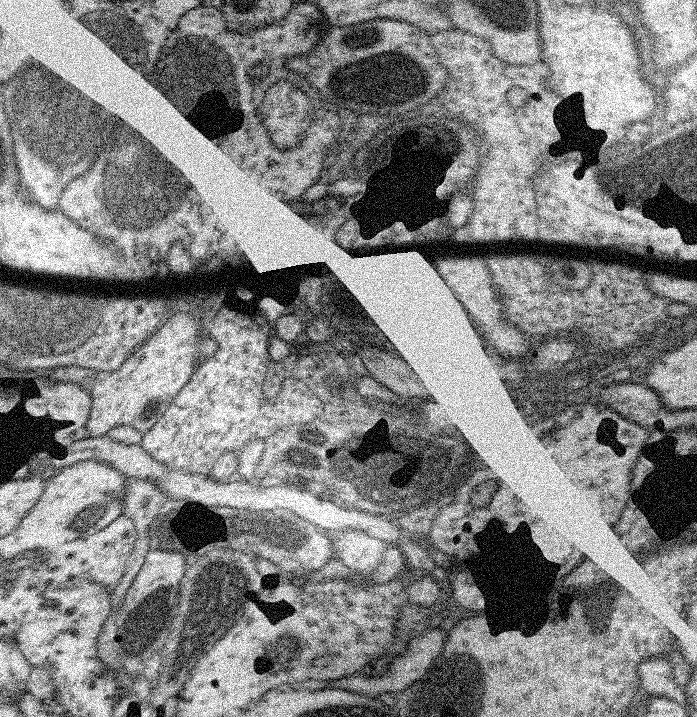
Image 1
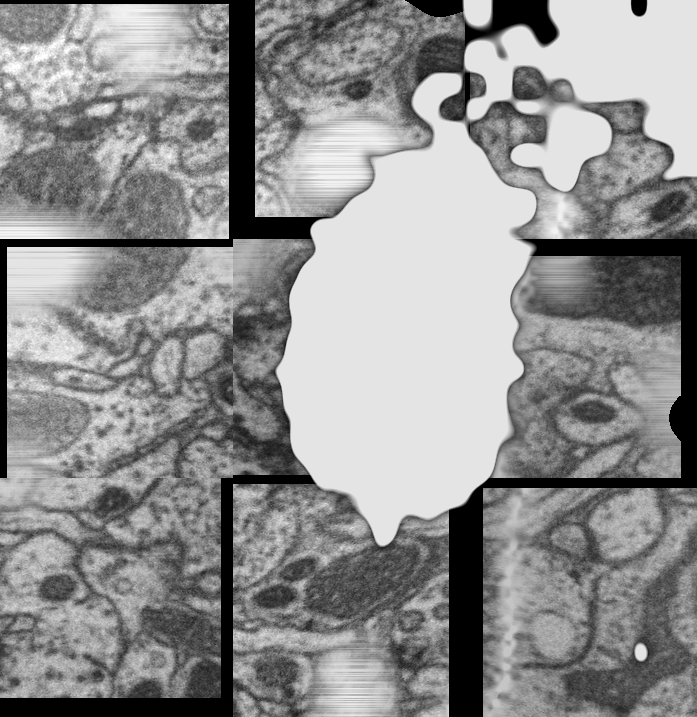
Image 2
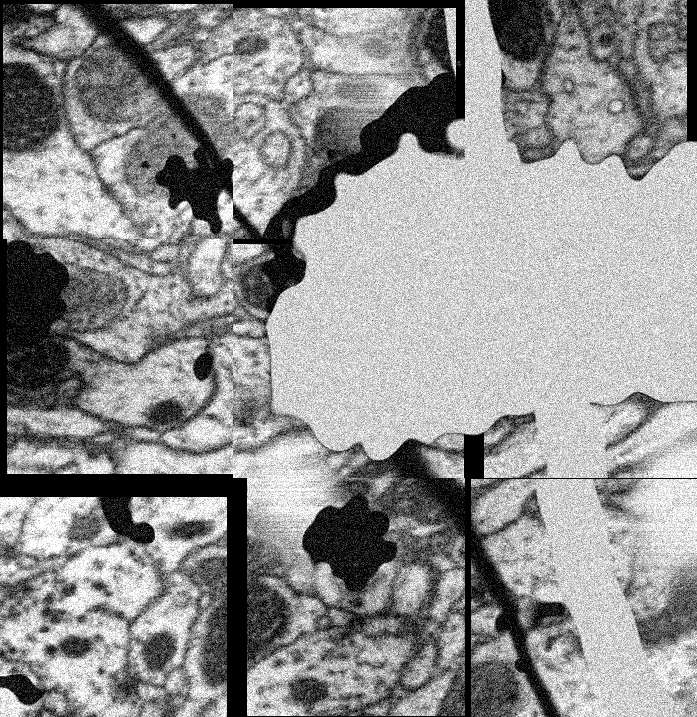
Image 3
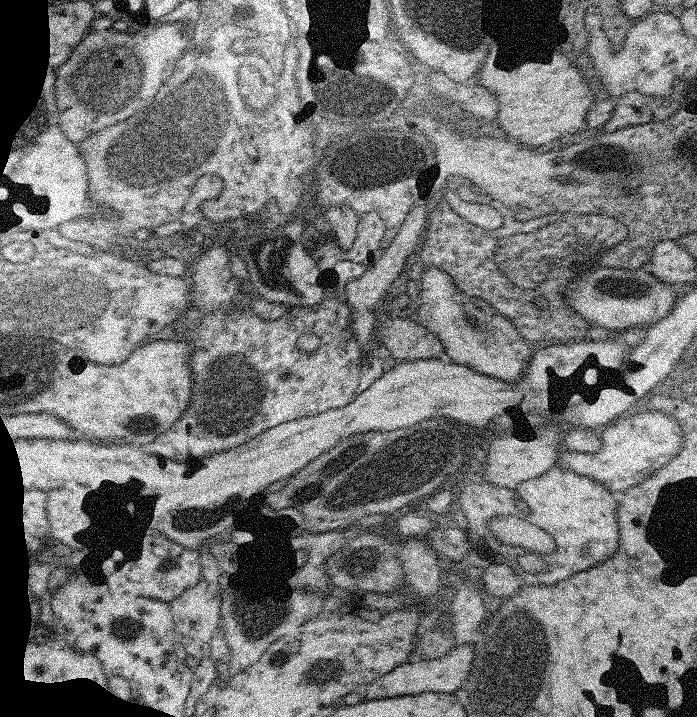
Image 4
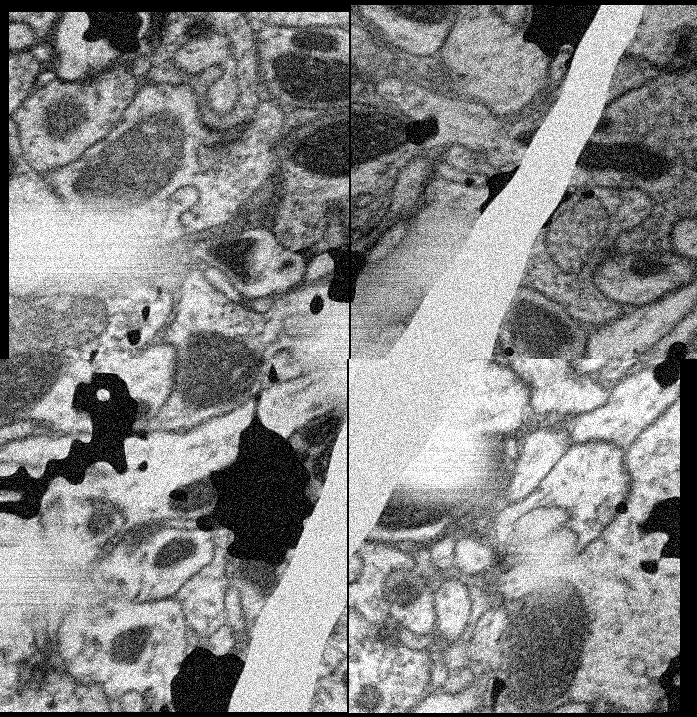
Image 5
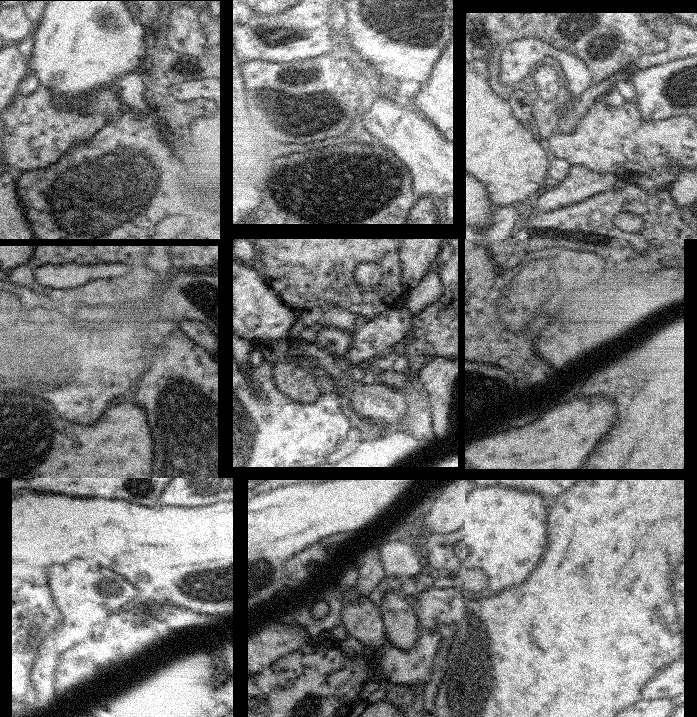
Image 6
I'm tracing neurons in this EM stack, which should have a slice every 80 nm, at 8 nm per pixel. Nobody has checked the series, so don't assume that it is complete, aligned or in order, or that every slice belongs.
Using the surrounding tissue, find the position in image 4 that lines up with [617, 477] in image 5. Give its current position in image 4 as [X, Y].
[595, 525]

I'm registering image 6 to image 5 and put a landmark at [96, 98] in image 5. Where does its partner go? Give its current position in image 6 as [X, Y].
[85, 105]

